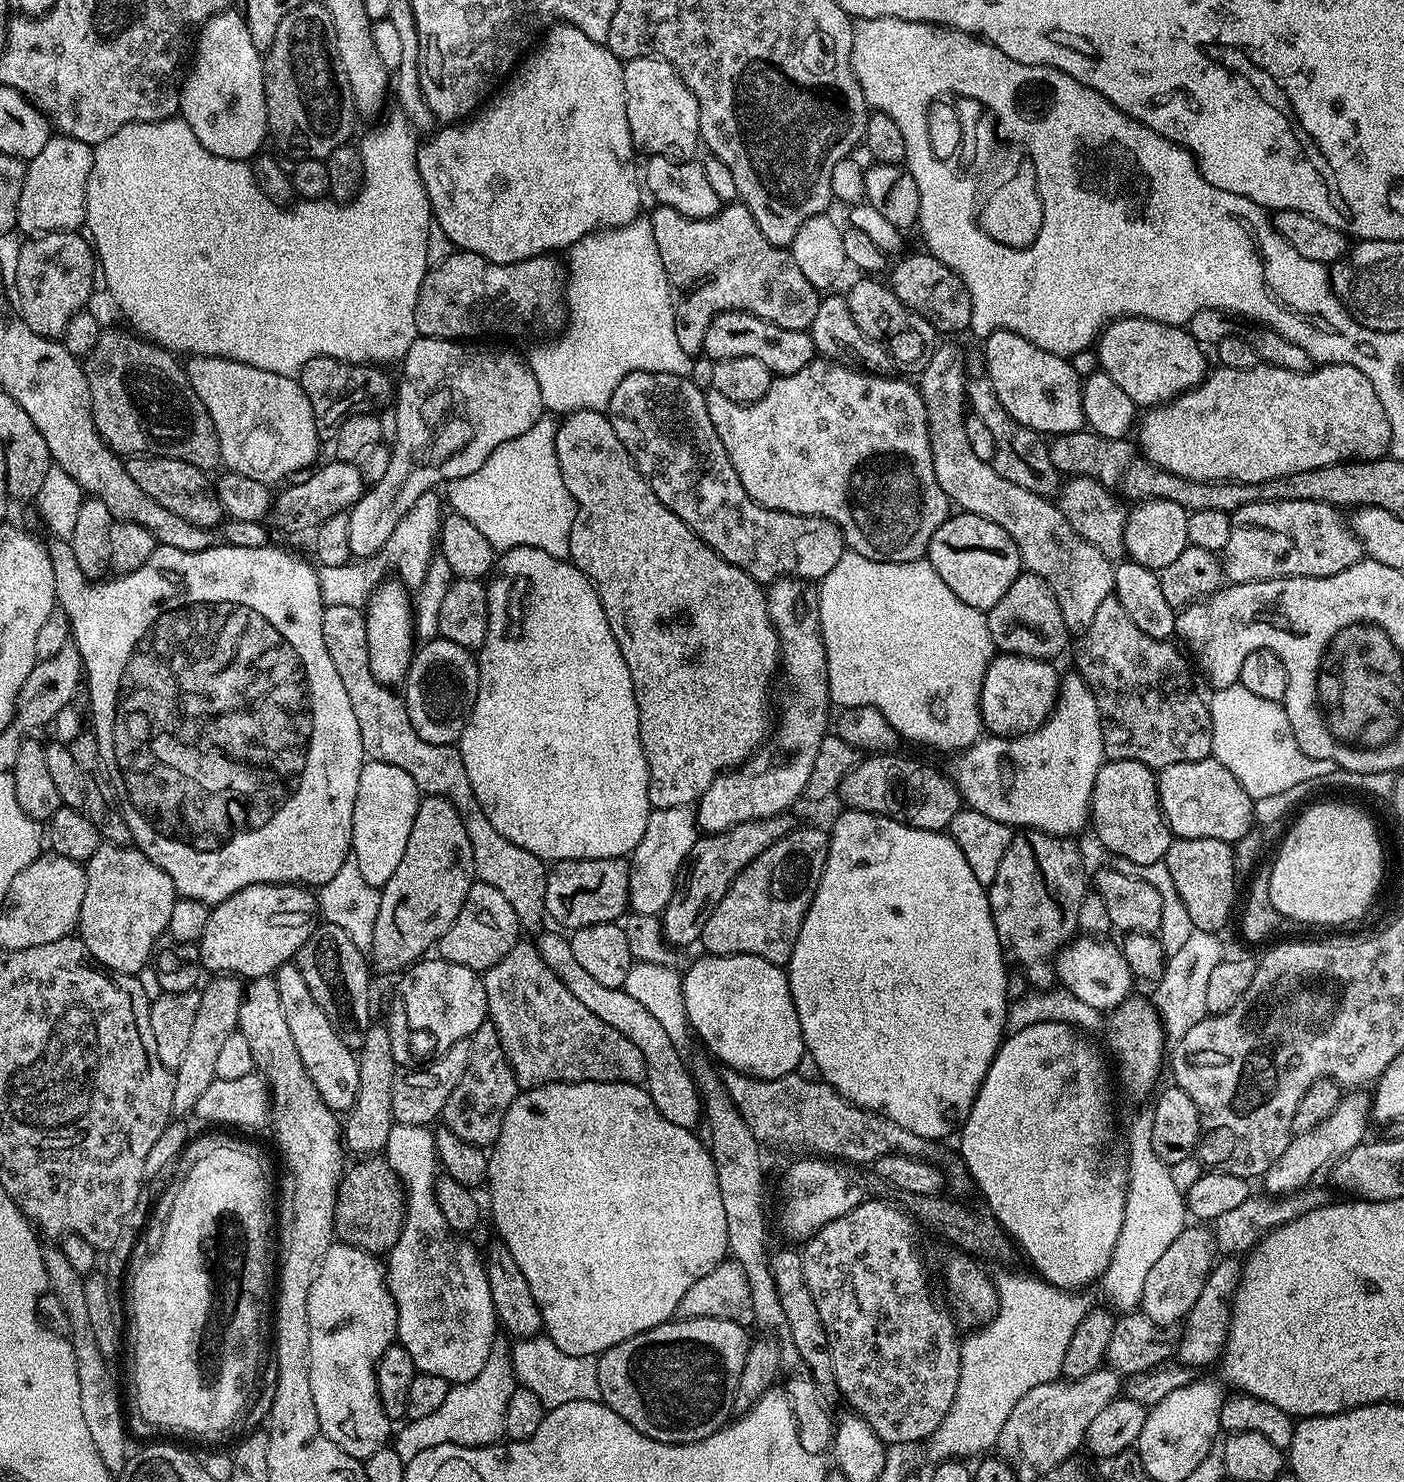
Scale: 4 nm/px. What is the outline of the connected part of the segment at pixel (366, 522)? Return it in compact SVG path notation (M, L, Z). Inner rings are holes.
M420 336L405 354L402 361L404 377L401 378L400 384L398 380L398 387L394 392L394 411L397 414L397 430L394 437L396 445L391 445L391 456L386 474L382 475L380 481L373 483L348 512L350 546L354 549L357 557L372 556L375 552L383 553L387 549L390 534L394 534L394 526L398 526L398 522L402 522L402 518L408 513L410 506L414 506L414 502L418 502L418 498L422 498L422 494L433 491L437 487L435 484L441 483L440 485L443 485L449 480L466 478L466 474L474 474L474 470L478 470L478 466L482 466L482 462L486 462L486 458L490 458L490 454L494 454L494 450L498 446L502 446L502 442L506 442L510 438L518 438L518 434L526 434L526 430L530 430L530 426L534 426L534 422L538 422L540 417L545 415L542 390L538 390L538 378L534 378L531 368L523 359L519 360L512 352L483 352L482 349L471 348L470 345L471 343L459 340L442 340L438 336Z

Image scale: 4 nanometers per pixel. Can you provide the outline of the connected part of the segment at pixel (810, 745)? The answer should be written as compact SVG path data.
M780 578L766 592L768 613L780 635L782 672L792 683L792 697L784 708L784 725L776 741L774 736L755 759L725 772L703 792L694 808L696 826L701 833L725 832L742 822L785 815L792 810L788 808L794 807L800 796L802 800L805 795L810 770L814 770L814 758L830 728L830 697L826 650L820 633L820 609L815 599L800 600L804 588L805 585L795 578Z

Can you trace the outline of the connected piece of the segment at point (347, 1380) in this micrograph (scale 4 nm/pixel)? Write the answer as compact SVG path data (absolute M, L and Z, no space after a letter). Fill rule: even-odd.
M333 1243L320 1261L319 1273L310 1286L309 1304L309 1362L310 1390L318 1410L322 1430L346 1454L366 1458L389 1443L394 1432L380 1401L376 1385L376 1364L382 1354L397 1339L396 1303L388 1289L388 1277L383 1263L375 1255L353 1244Z

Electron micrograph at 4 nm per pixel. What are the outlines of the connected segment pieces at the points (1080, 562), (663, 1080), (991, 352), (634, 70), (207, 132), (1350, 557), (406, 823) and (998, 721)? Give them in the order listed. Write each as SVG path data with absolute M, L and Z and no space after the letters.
M941 343L937 346L920 374L918 384L928 401L928 429L938 486L942 486L949 501L959 511L978 514L1002 526L1002 530L1006 530L1006 534L1010 534L1018 546L1021 565L1042 577L1054 590L1069 629L1087 630L1094 622L1094 614L1098 614L1098 606L1102 606L1102 602L1113 595L1113 561L1102 555L1086 538L1078 535L1074 526L1064 517L1063 510L1049 497L1039 496L1037 492L1002 478L1002 474L993 470L989 461L974 454L966 438L964 416L960 412L962 397L966 392L966 375L964 356L958 345Z
M548 932L541 940L535 941L535 946L542 954L546 964L554 970L554 974L560 976L560 980L566 988L588 1010L598 1014L598 1018L602 1018L604 1022L614 1026L622 1034L626 1034L642 1050L644 1061L648 1067L646 1090L650 1094L654 1106L658 1106L658 1114L662 1114L662 1118L666 1118L666 1122L674 1122L674 1126L682 1126L689 1130L695 1129L697 1127L695 1124L699 1120L701 1123L702 1120L700 1090L692 1078L689 1065L687 1063L684 1065L684 1060L680 1057L681 1049L674 1042L670 1042L670 1036L666 1034L666 1030L662 1030L662 1025L651 1016L650 1010L643 1008L636 999L630 998L630 994L626 994L623 988L602 986L602 982L598 982L592 975L586 974L586 970L582 970L582 966L578 963L578 958L574 958L574 950L565 937L563 940L562 937Z
M1013 332L987 333L983 371L994 386L998 402L1022 426L1041 434L1078 432L1085 427L1082 410L1082 378L1074 374L1065 357L1055 356Z
M657 56L634 58L624 64L624 85L626 86L626 122L630 122L630 138L633 149L644 151L648 156L665 156L671 160L691 161L696 147L701 147L700 107L691 90L670 66L670 62Z
M225 10L209 17L194 44L196 61L187 69L188 81L179 89L179 115L194 130L194 138L214 154L231 160L251 161L269 139L264 97L262 52L254 46L239 11Z
M1260 500L1239 508L1234 513L1234 520L1240 526L1257 527L1287 536L1294 551L1294 559L1288 566L1293 576L1333 576L1354 566L1366 552L1361 538L1340 516L1343 516L1341 509L1313 500Z
M365 763L358 778L358 798L354 802L351 855L372 888L383 889L394 870L398 870L398 862L402 862L402 854L406 854L406 842L410 842L410 830L421 799L420 789L406 770L389 764Z
M997 655L986 670L986 678L980 687L980 719L983 727L991 735L1015 738L1043 726L1060 695L1062 676L1056 673L1056 666L1055 663L1029 656Z

